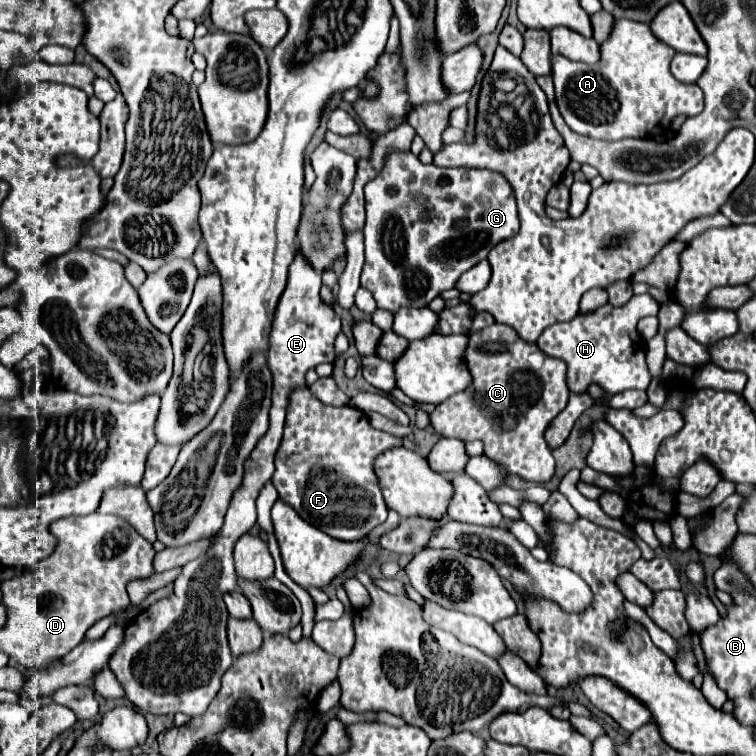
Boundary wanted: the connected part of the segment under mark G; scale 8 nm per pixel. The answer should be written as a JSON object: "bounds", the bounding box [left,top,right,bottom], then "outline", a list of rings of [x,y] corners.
{"bounds":[360,150,520,312],"outline":[[[392,150],[380,174],[364,188],[366,192],[366,260],[360,276],[362,288],[372,292],[378,308],[398,312],[400,308],[424,308],[440,296],[442,290],[454,288],[456,280],[488,256],[500,242],[514,238],[520,230],[516,198],[510,182],[494,170],[480,168],[440,168],[422,164],[410,150]]]}

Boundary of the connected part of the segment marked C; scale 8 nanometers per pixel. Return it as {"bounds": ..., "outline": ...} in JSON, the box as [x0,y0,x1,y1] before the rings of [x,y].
{"bounds":[428,324,570,482],"outline":[[[492,324],[470,334],[464,360],[472,384],[438,404],[428,416],[434,432],[444,438],[480,440],[484,444],[482,454],[508,474],[527,481],[548,482],[554,474],[554,458],[544,444],[544,430],[568,406],[570,392],[564,380],[566,364],[542,354],[542,366],[532,368],[530,356],[534,352],[540,352],[536,344],[520,340],[504,324]]]}

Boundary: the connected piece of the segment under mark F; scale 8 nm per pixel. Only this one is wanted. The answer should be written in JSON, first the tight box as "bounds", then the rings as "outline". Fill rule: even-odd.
{"bounds":[272,386,402,542],"outline":[[[308,386],[294,388],[288,396],[284,438],[276,452],[272,484],[278,496],[306,522],[336,540],[356,542],[366,538],[388,514],[374,472],[374,460],[378,454],[400,446],[402,438],[372,428],[362,410],[354,406],[328,406]]]}

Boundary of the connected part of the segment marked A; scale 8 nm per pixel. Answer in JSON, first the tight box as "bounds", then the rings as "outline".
{"bounds":[552,18,704,140],"outline":[[[616,18],[610,36],[600,46],[600,60],[596,64],[572,62],[564,56],[552,56],[552,78],[556,88],[556,104],[564,122],[578,134],[598,140],[622,140],[622,138],[654,138],[670,128],[670,122],[678,114],[696,116],[704,110],[704,94],[698,86],[676,80],[670,72],[670,60],[676,52],[660,42],[648,24],[640,24],[628,18]]]}

